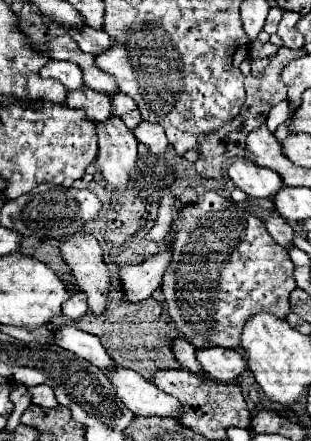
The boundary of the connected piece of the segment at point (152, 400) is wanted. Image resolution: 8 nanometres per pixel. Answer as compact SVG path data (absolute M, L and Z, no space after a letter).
M113 365L107 371L107 377L115 389L115 395L135 415L179 419L181 403L175 397L167 395L165 391L157 389L153 383L149 383L145 377L141 377L133 369Z

